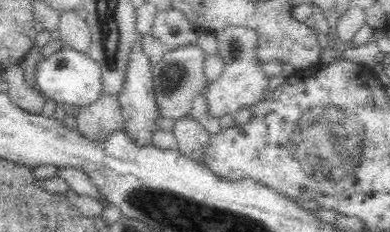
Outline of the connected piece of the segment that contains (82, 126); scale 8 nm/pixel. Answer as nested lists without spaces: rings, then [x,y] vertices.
[[[103,93],[94,103],[80,108],[75,129],[82,137],[96,143],[110,139],[114,131],[122,130],[123,117],[117,96]]]

